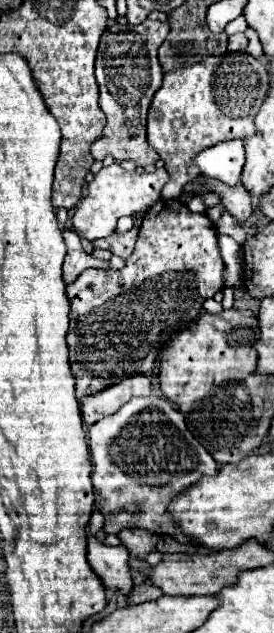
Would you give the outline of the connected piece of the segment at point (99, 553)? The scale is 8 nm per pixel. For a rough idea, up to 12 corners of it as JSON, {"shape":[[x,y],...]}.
{"shape":[[88,533],[88,563],[104,587],[128,595],[128,549]]}

